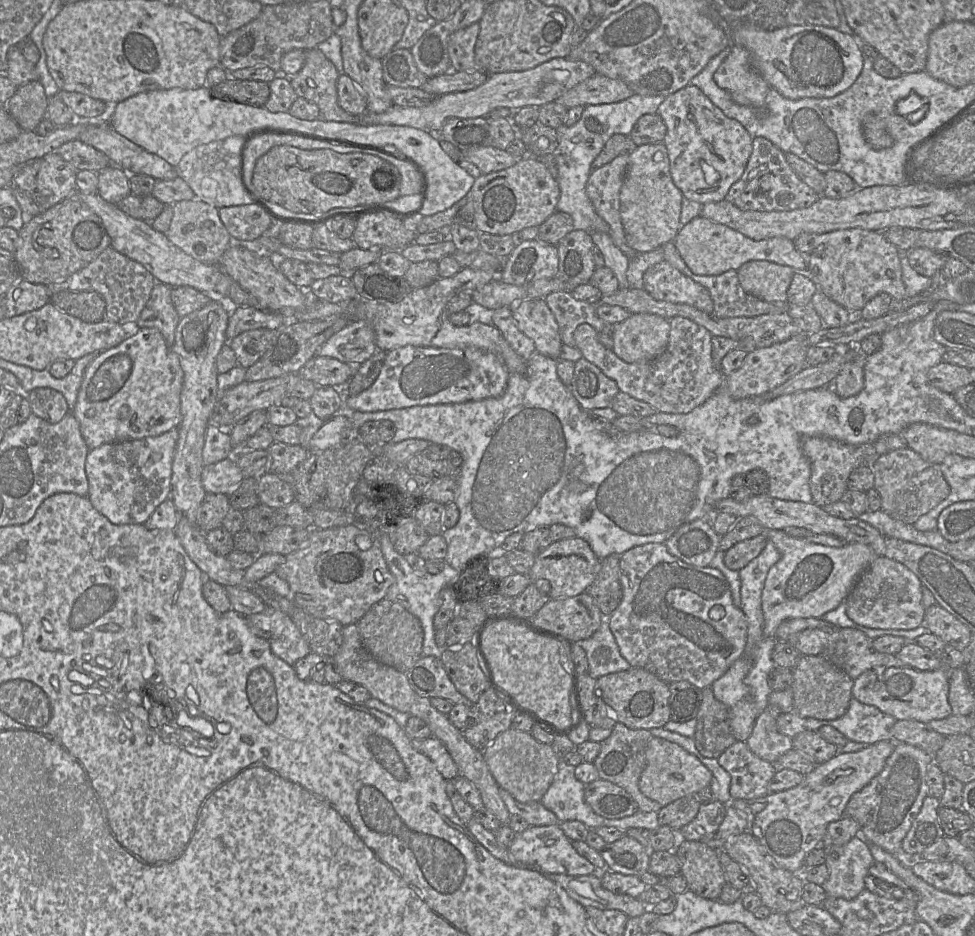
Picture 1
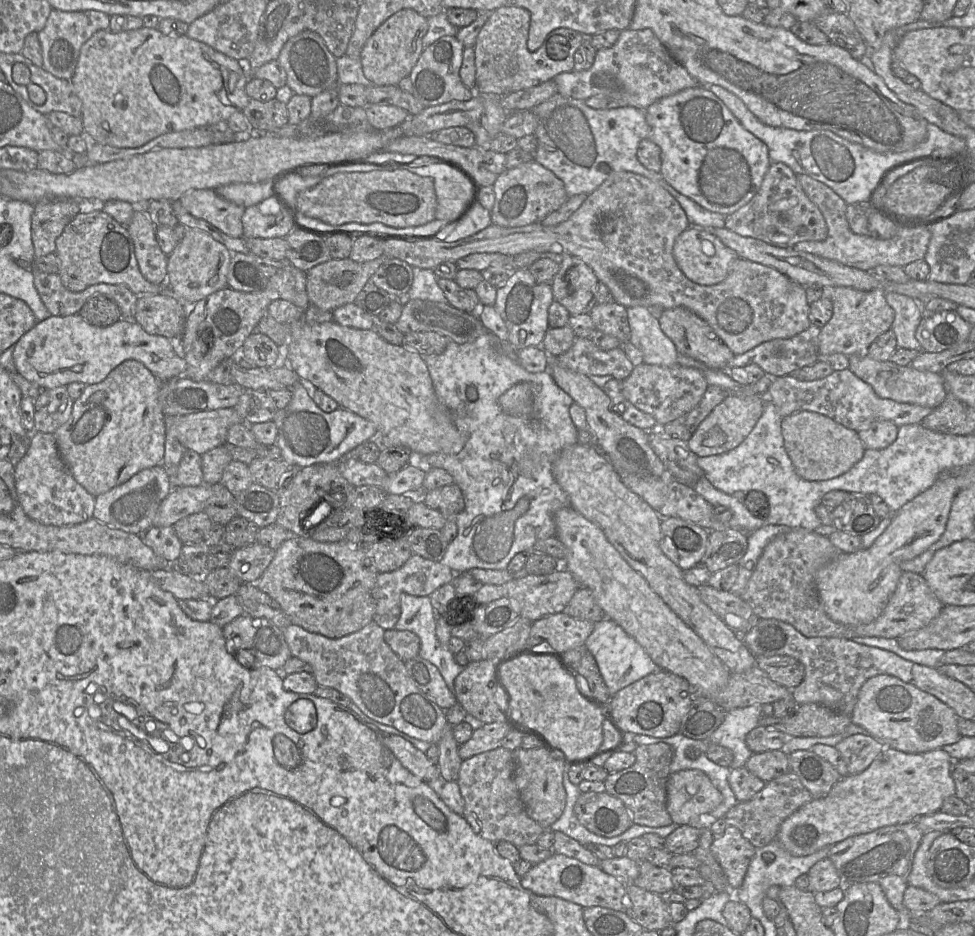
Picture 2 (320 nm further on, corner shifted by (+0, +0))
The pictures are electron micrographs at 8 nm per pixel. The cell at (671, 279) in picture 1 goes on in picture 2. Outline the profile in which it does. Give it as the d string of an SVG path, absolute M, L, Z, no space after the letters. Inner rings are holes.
M684 307L665 309L662 311L658 321L664 334L676 346L678 353L700 361L712 369L730 367L730 360L734 354L711 326L694 312Z

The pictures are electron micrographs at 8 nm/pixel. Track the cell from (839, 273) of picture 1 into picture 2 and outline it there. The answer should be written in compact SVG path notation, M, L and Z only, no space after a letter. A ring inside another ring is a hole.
M822 287L823 296L833 304L833 315L819 332L820 356L835 353L850 355L867 355L873 341L891 329L894 310L886 301L883 289L859 291L850 287Z

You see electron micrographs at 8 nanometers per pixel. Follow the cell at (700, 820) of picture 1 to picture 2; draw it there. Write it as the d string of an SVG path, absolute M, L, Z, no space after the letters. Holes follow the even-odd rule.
M727 825L724 833L713 840L711 852L723 868L730 890L742 885L755 850L740 830L731 825Z

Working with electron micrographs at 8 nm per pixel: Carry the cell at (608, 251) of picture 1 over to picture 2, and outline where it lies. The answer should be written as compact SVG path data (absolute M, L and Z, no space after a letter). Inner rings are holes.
M644 306L627 307L630 342L643 354L643 363L672 366L678 363L678 351L664 334L658 320Z

